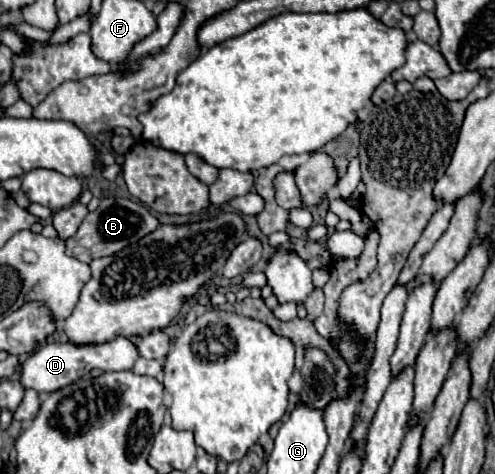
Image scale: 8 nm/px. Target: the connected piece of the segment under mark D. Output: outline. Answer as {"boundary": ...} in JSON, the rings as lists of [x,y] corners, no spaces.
{"boundary":[[[118,336],[104,344],[90,344],[90,346],[74,346],[68,342],[66,344],[48,342],[48,344],[40,346],[34,354],[30,354],[30,358],[22,364],[20,382],[24,388],[34,388],[38,392],[54,392],[54,390],[60,390],[60,388],[72,384],[74,380],[82,378],[86,372],[90,372],[94,368],[104,370],[104,372],[132,370],[138,356],[140,354],[136,352],[136,346],[124,336]]]}

